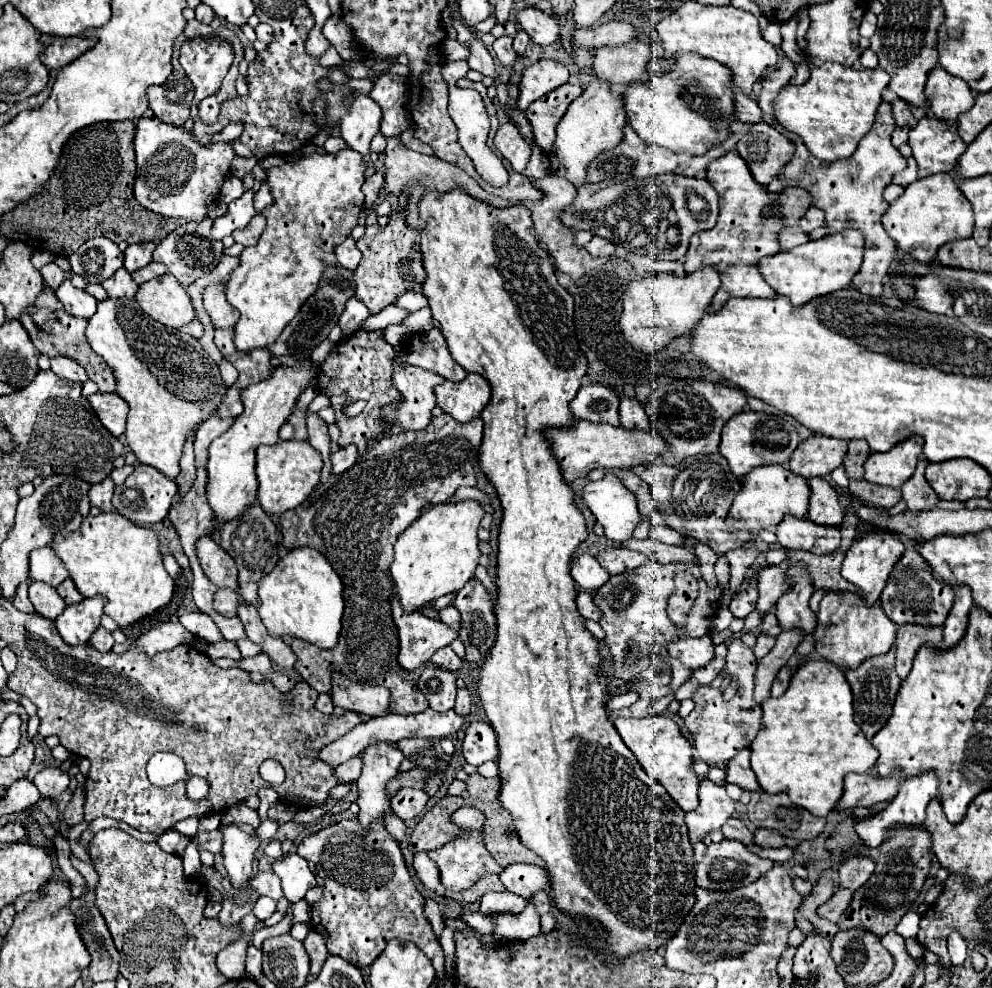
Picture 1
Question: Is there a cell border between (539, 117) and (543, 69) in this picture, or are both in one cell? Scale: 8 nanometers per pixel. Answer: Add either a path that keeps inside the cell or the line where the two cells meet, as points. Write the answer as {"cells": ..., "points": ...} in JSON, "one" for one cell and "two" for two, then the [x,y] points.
{"cells":"two","points":[[524,113],[530,107],[530,104],[572,80]]}

